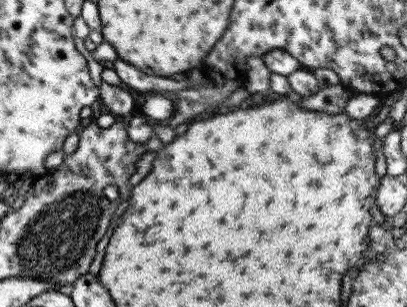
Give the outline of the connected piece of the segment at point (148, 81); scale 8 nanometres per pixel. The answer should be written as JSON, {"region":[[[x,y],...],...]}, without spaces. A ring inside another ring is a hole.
{"region":[[[120,59],[115,60],[113,64],[114,71],[116,71],[120,80],[136,91],[152,91],[154,93],[158,92],[158,90],[178,91],[193,85],[193,82],[189,79],[177,82],[169,78],[150,76]]]}

